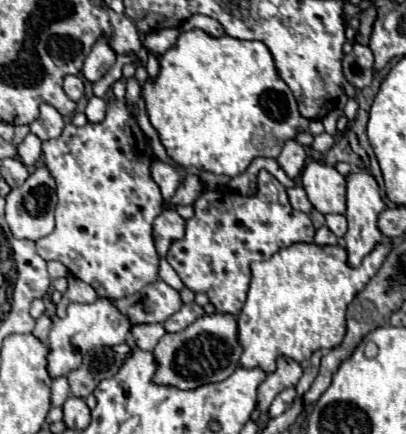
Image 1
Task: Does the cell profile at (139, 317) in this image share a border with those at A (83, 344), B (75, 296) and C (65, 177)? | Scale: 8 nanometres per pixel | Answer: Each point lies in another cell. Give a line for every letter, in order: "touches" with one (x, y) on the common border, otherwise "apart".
A: touches (119, 314)
B: apart
C: touches (135, 292)

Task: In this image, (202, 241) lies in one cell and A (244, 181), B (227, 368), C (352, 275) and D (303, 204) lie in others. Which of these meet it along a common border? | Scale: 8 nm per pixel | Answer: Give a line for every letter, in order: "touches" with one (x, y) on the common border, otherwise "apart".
A: touches (256, 181)
B: touches (225, 313)
C: touches (265, 259)
D: touches (292, 205)

